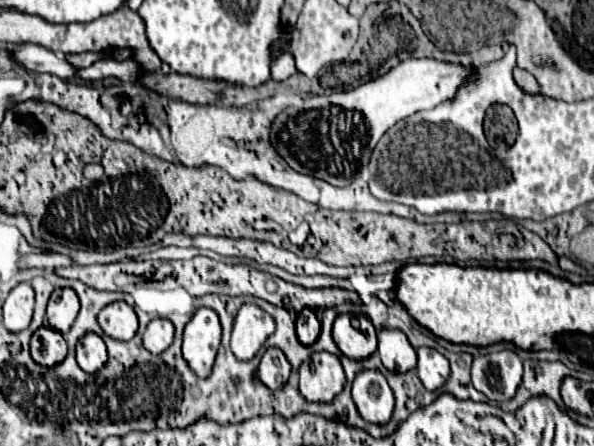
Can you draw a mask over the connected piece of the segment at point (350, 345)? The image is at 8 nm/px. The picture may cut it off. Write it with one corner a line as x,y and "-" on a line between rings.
349,314
337,316
333,324
333,340
339,350
351,360
365,360
377,350
377,332
369,318
357,316
359,328
353,326
353,318

